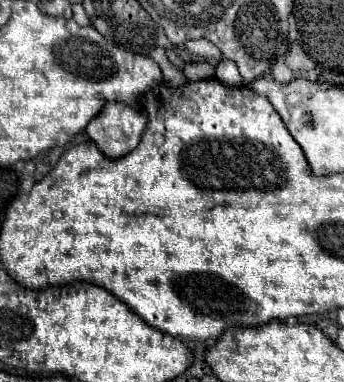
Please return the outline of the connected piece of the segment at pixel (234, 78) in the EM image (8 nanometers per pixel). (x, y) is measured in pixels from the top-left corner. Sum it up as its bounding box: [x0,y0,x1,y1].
[216,59,242,87]

